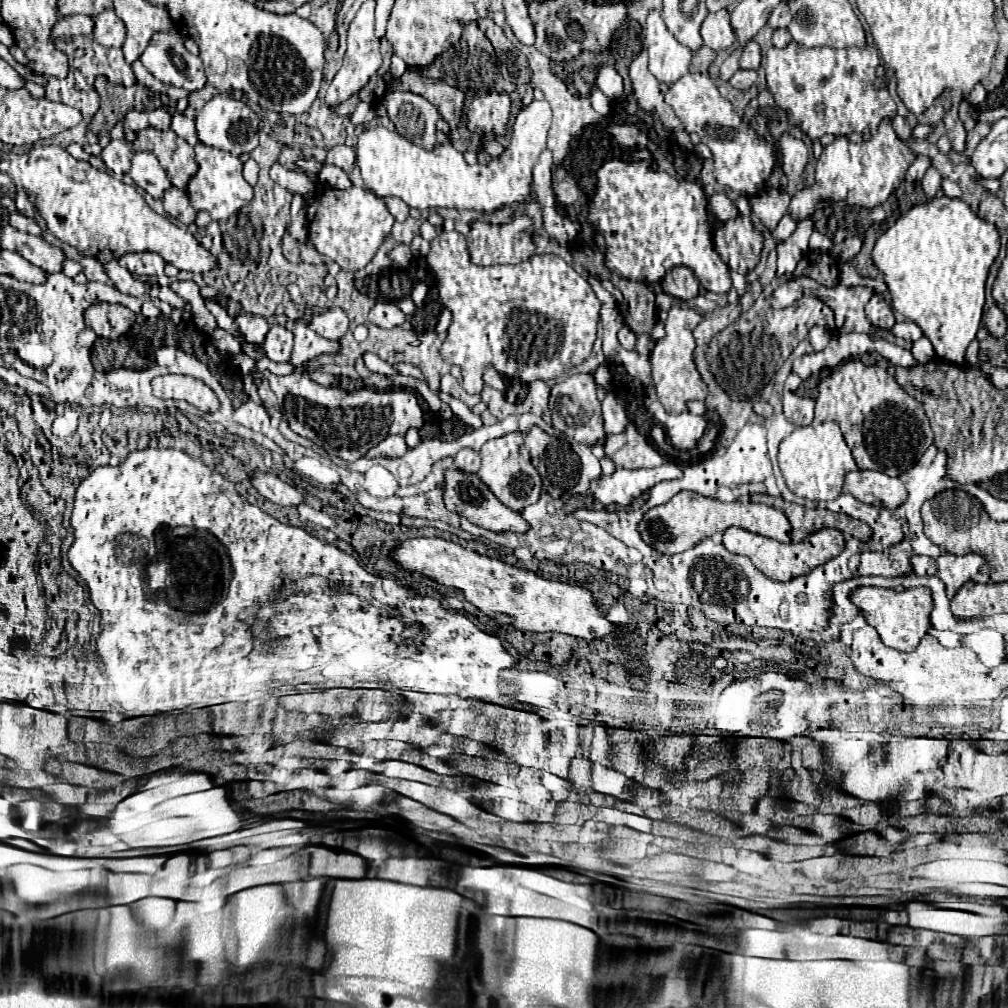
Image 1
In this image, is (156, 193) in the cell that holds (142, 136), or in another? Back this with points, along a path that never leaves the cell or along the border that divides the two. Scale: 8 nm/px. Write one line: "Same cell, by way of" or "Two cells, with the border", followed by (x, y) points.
Two cells, with the border (134, 153), (141, 151), (154, 153), (174, 186)

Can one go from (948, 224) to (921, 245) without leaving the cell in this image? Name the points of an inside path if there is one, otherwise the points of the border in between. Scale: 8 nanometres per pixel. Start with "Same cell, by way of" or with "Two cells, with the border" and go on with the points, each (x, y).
Same cell, by way of (933, 229)

